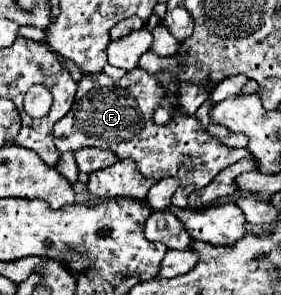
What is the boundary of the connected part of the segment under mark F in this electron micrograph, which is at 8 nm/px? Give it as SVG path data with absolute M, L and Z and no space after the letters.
M140 68L126 72L126 76L120 80L114 80L104 72L86 74L78 82L78 92L70 112L54 126L54 144L60 152L76 152L86 146L112 150L120 160L134 160L144 178L162 180L176 176L180 180L180 187L173 195L171 204L186 208L190 192L204 188L230 164L242 158L252 158L252 152L224 146L202 130L194 116L176 114L176 118L166 126L156 126L152 114L158 108L160 98L162 88L158 82L154 82L154 78L150 78L150 74L146 74L146 70Z

